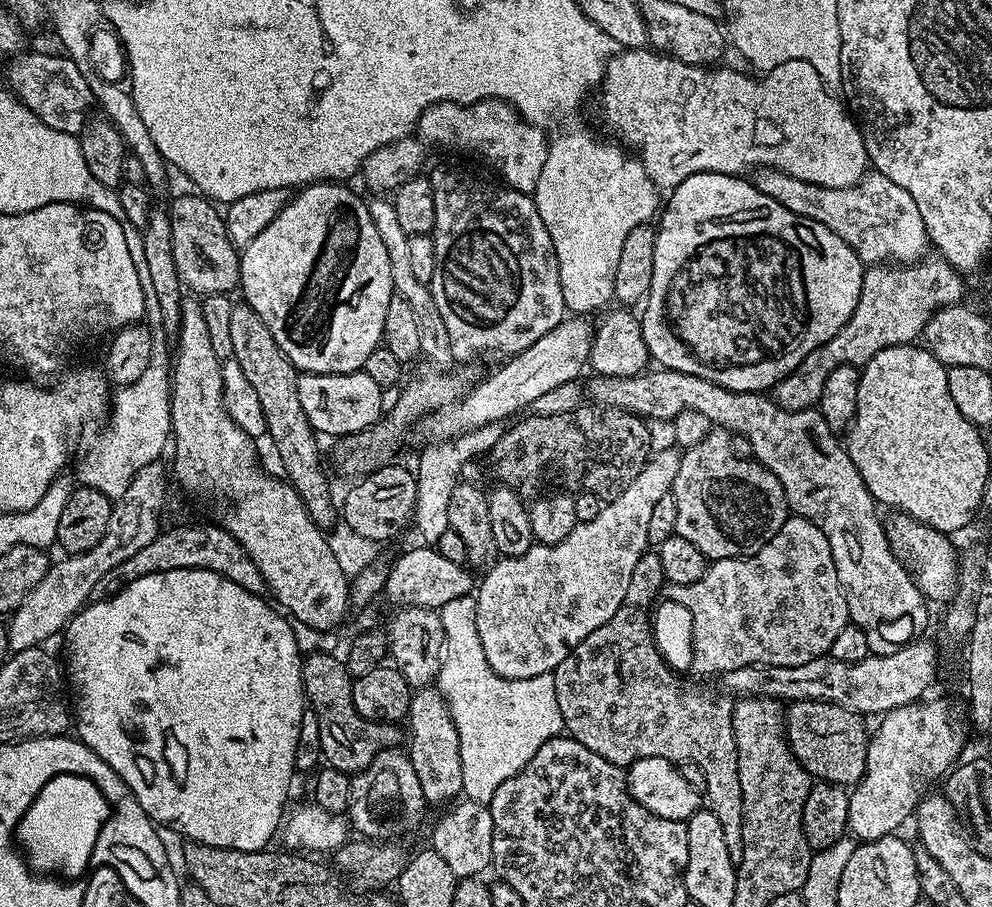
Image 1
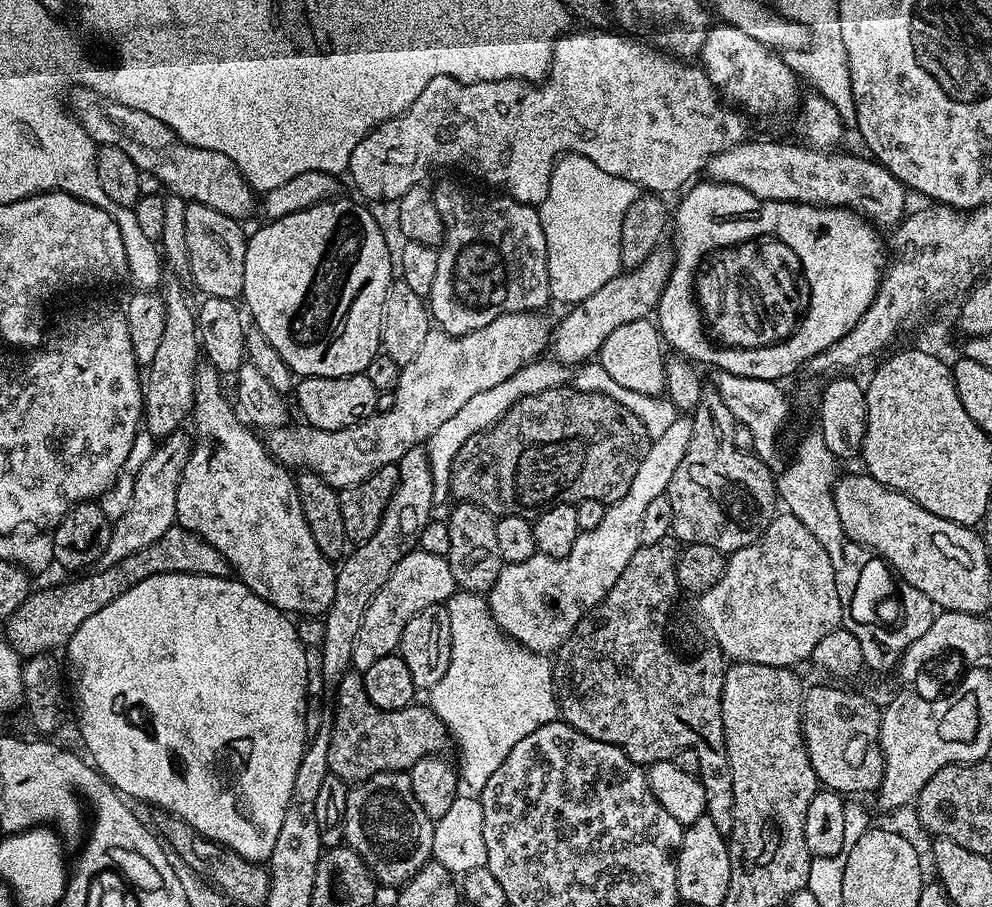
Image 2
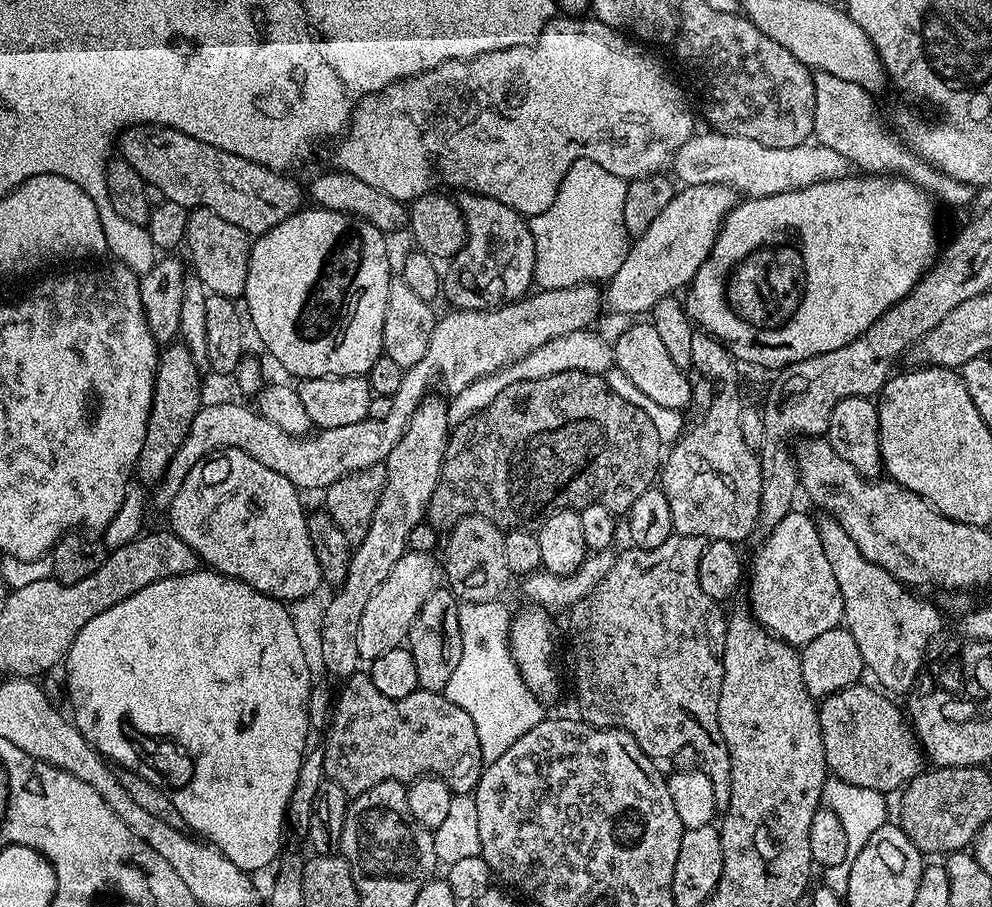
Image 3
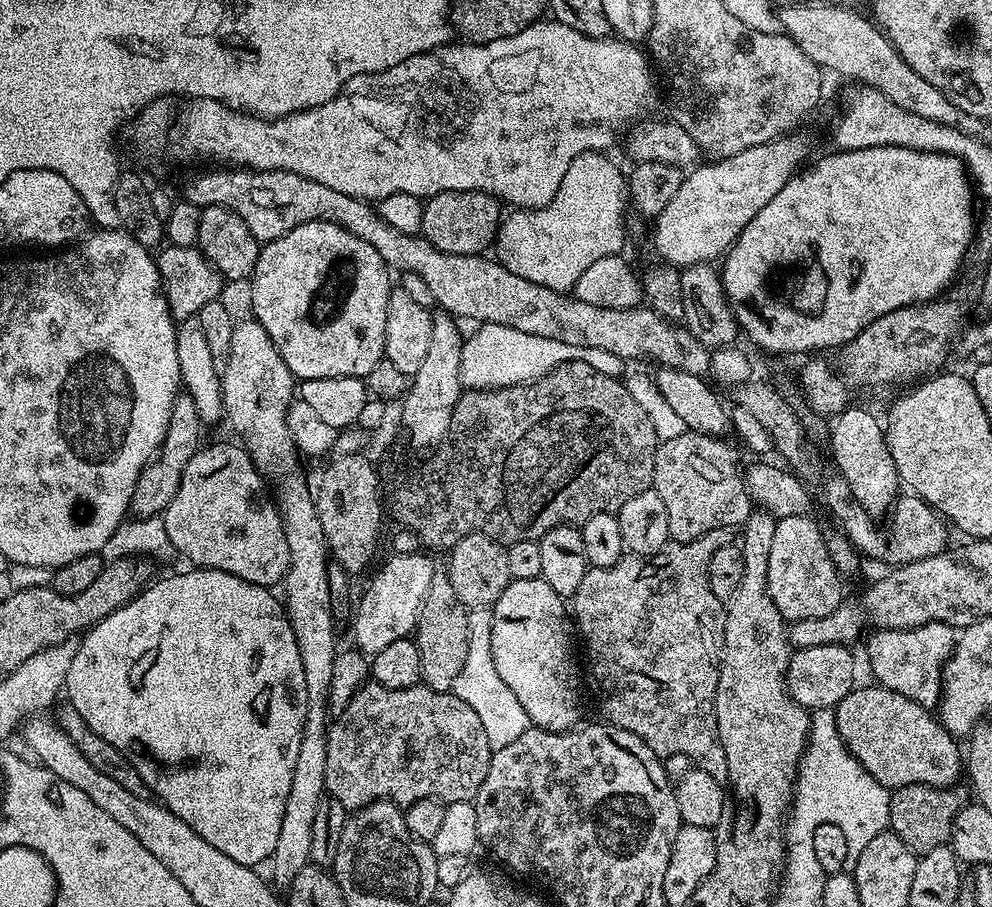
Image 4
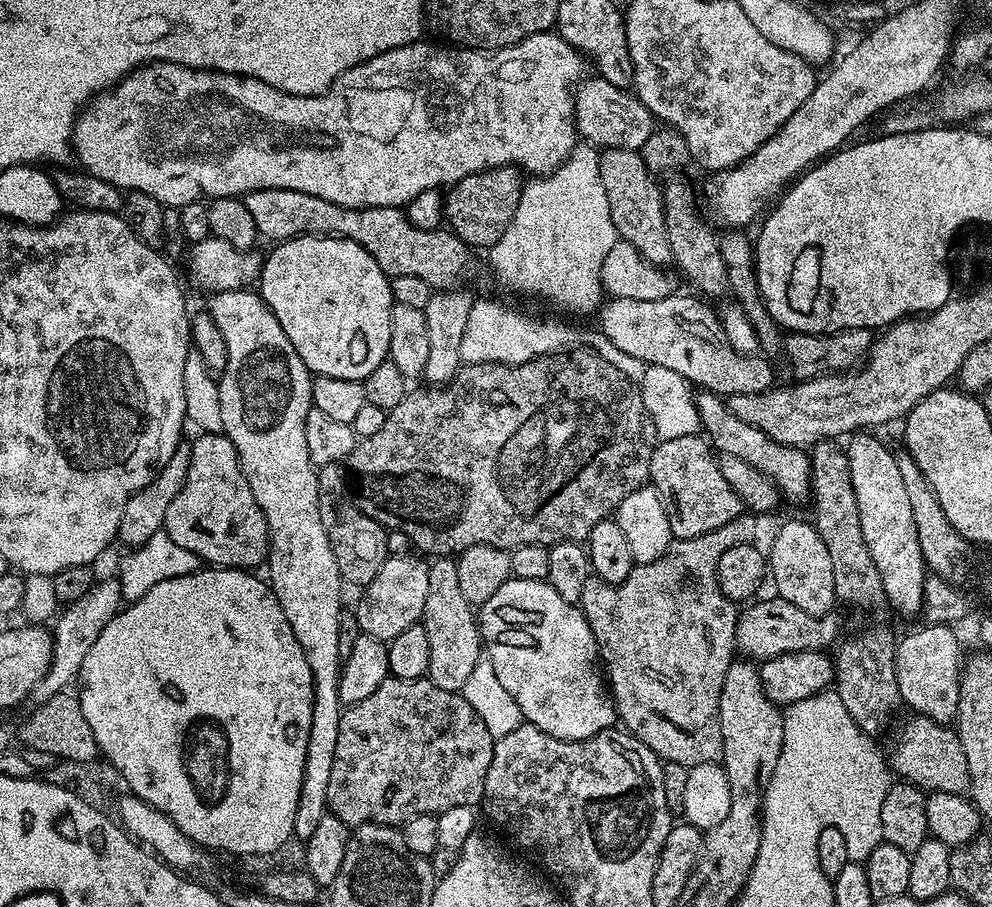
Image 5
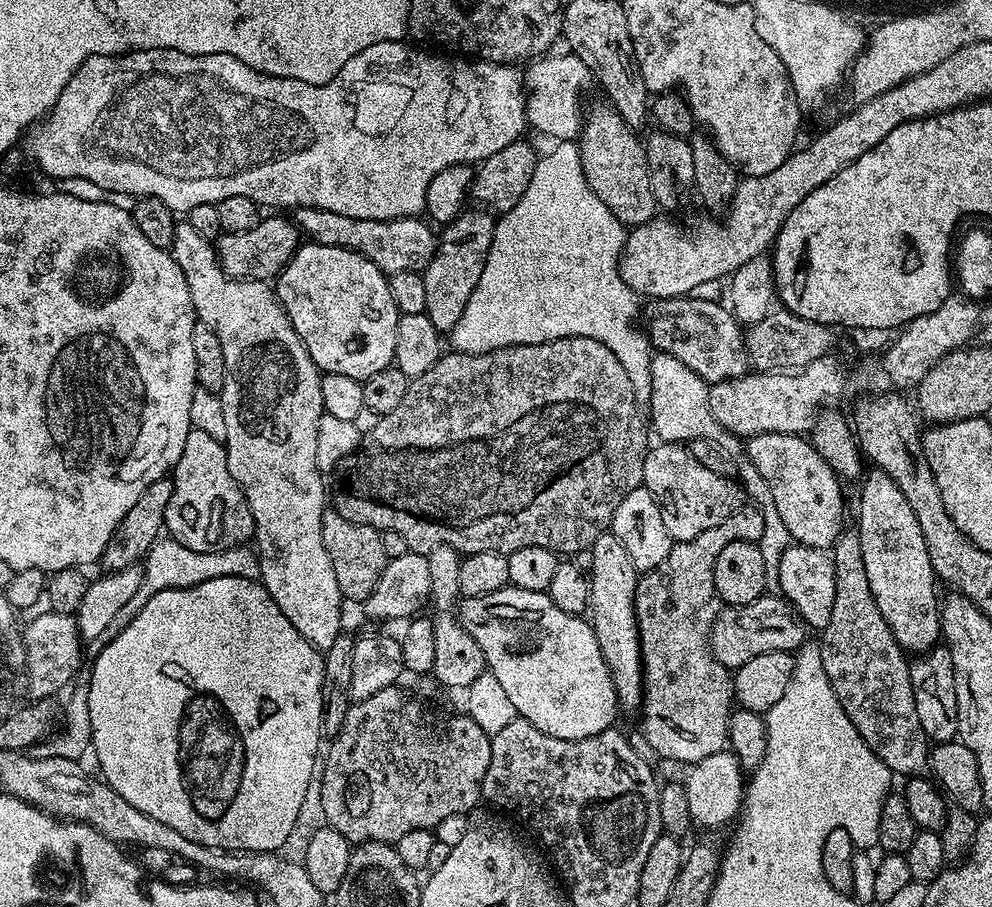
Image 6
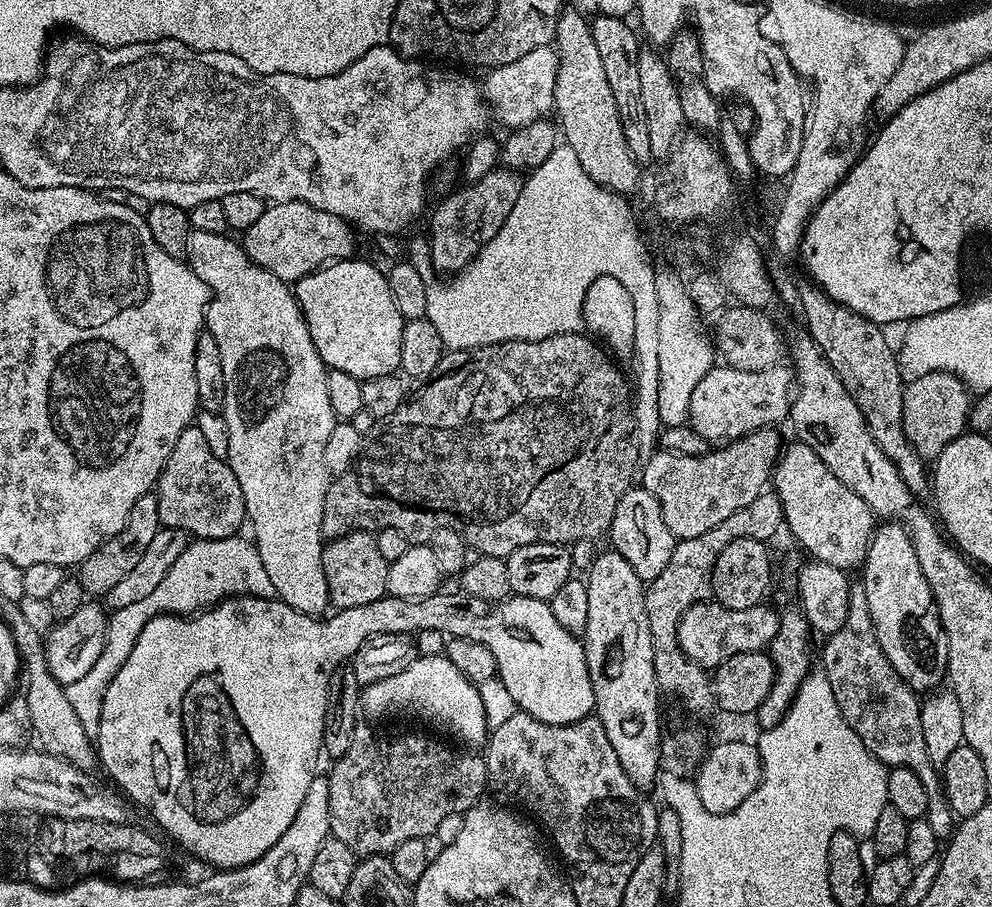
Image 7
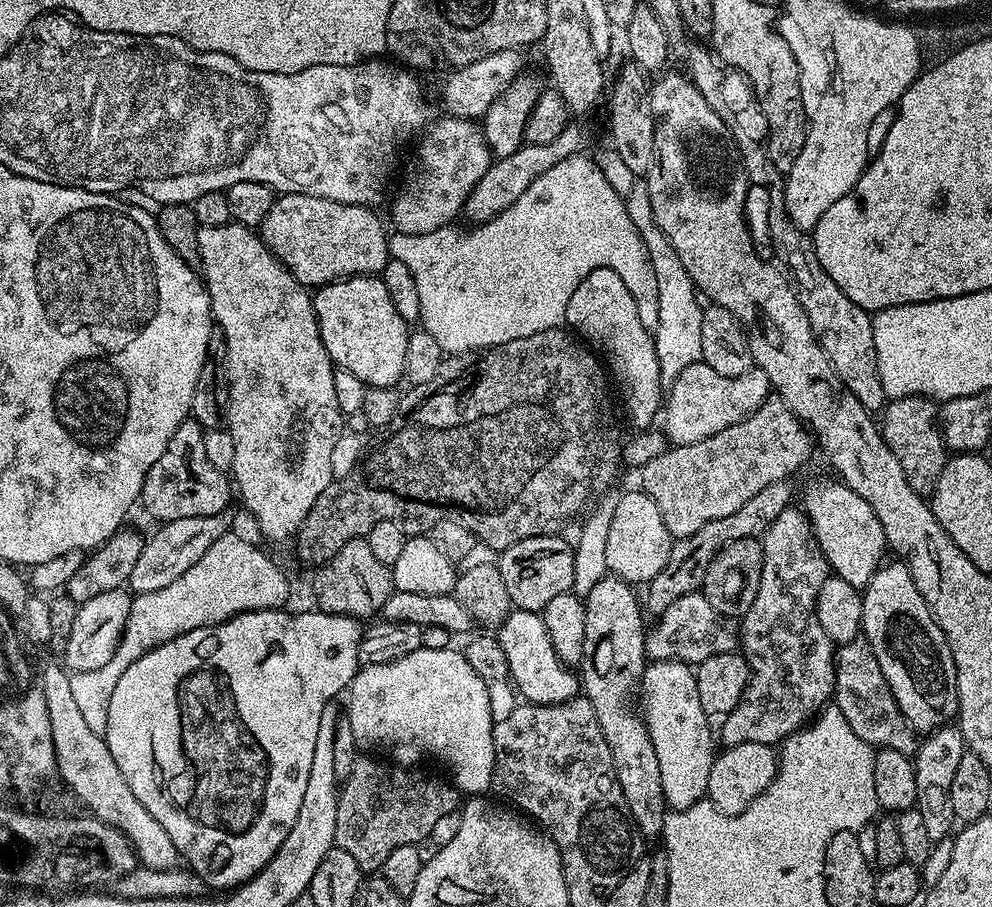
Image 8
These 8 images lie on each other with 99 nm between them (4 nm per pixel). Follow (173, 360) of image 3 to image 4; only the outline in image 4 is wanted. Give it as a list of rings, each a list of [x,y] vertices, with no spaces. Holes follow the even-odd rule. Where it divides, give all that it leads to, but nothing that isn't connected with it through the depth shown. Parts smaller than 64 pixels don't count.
[[[187,394],[177,395],[174,406],[170,410],[170,426],[159,452],[142,470],[138,482],[134,486],[130,512],[136,518],[159,517],[174,502],[174,494],[178,494],[178,486],[182,482],[182,474],[186,470],[188,460],[202,447],[200,441],[202,425],[198,418],[198,410],[194,410],[194,402]]]

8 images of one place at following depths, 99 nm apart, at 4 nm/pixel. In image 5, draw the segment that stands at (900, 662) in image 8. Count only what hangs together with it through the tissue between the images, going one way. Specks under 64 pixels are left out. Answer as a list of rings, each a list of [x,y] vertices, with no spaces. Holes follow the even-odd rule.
[[[868,430],[857,431],[846,444],[850,482],[854,482],[854,498],[858,498],[858,518],[862,518],[862,538],[866,538],[866,546],[870,546],[874,566],[878,566],[885,601],[889,605],[892,603],[893,610],[904,616],[912,616],[915,612],[917,615],[924,607],[926,565],[922,546],[918,546],[914,513],[910,510],[902,473],[898,471],[896,452],[872,435],[876,434]]]

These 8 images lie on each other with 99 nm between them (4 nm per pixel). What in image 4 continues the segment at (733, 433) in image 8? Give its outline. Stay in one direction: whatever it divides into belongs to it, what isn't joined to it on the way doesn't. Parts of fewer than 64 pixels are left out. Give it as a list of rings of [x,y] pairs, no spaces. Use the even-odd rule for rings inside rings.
[[[685,430],[678,438],[665,440],[657,447],[652,488],[666,506],[666,518],[670,518],[668,535],[677,544],[690,542],[710,530],[739,529],[754,511],[752,495],[744,485],[744,468],[742,463],[740,464],[740,456],[736,453],[735,446],[727,444],[726,441],[727,439],[718,436],[707,436]]]

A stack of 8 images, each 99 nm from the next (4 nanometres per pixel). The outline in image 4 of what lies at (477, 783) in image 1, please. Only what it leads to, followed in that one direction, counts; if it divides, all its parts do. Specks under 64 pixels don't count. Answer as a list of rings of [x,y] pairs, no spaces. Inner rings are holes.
[[[473,608],[468,614],[468,629],[470,630],[470,646],[466,650],[466,663],[458,678],[454,678],[452,692],[482,718],[482,726],[486,730],[486,742],[495,750],[502,746],[510,746],[510,742],[522,738],[522,734],[530,726],[526,710],[522,710],[522,702],[514,698],[514,690],[506,686],[498,674],[498,666],[494,666],[494,654],[490,646],[492,633],[491,608]]]

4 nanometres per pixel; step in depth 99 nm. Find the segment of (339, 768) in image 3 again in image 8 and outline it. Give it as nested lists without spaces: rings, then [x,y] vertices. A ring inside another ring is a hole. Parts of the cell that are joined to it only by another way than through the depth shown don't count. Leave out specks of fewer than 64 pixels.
[[[357,755],[354,770],[343,777],[338,788],[338,818],[334,818],[335,847],[346,850],[346,854],[354,857],[354,862],[358,862],[361,873],[364,874],[383,869],[386,857],[392,851],[398,850],[398,846],[415,845],[420,839],[431,836],[438,818],[442,818],[442,814],[457,811],[462,804],[461,793],[447,779],[435,780],[432,776],[423,776],[416,772],[420,770],[413,770],[387,759],[371,760],[368,756],[371,755]]]

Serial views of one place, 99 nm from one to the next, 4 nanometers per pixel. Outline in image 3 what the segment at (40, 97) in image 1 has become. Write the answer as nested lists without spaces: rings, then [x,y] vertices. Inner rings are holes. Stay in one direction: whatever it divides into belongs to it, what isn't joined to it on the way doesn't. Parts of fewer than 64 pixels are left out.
[[[158,122],[133,124],[131,128],[124,129],[118,137],[118,152],[126,162],[130,162],[130,166],[134,166],[134,170],[138,170],[138,174],[142,174],[145,183],[158,186],[165,194],[166,200],[178,202],[178,206],[189,210],[193,208],[214,210],[214,214],[226,218],[226,222],[234,222],[234,226],[238,226],[252,238],[278,226],[278,222],[301,211],[306,204],[305,189],[302,184],[300,188],[298,181],[291,180],[291,175],[255,164],[254,161],[239,157],[238,154],[218,150],[218,146],[198,142],[198,138],[180,132],[176,128],[167,128]]]

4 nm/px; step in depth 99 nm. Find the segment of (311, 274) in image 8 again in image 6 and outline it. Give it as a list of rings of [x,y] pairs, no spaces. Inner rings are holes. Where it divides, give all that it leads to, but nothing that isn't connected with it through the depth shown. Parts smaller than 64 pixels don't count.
[[[268,214],[250,230],[224,232],[215,241],[216,256],[222,270],[236,280],[275,281],[280,271],[288,265],[288,259],[295,254],[302,243],[302,233],[291,219],[284,214]]]

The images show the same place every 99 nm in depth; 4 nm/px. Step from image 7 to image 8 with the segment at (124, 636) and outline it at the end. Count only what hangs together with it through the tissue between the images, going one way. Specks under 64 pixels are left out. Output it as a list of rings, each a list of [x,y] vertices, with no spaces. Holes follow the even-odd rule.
[[[225,534],[218,538],[218,542],[214,542],[214,546],[210,546],[210,550],[206,550],[206,554],[202,554],[202,558],[198,558],[198,562],[194,562],[194,566],[182,574],[182,578],[170,582],[170,586],[150,590],[150,594],[133,595],[130,618],[126,618],[124,633],[114,650],[114,658],[110,658],[110,662],[98,670],[71,673],[70,694],[74,694],[74,703],[82,713],[82,719],[90,730],[94,730],[94,734],[102,737],[106,734],[110,694],[114,694],[118,678],[126,674],[126,666],[138,662],[142,654],[195,628],[221,624],[243,612],[283,609],[287,605],[284,603],[292,588],[283,570],[246,537],[232,535]]]

